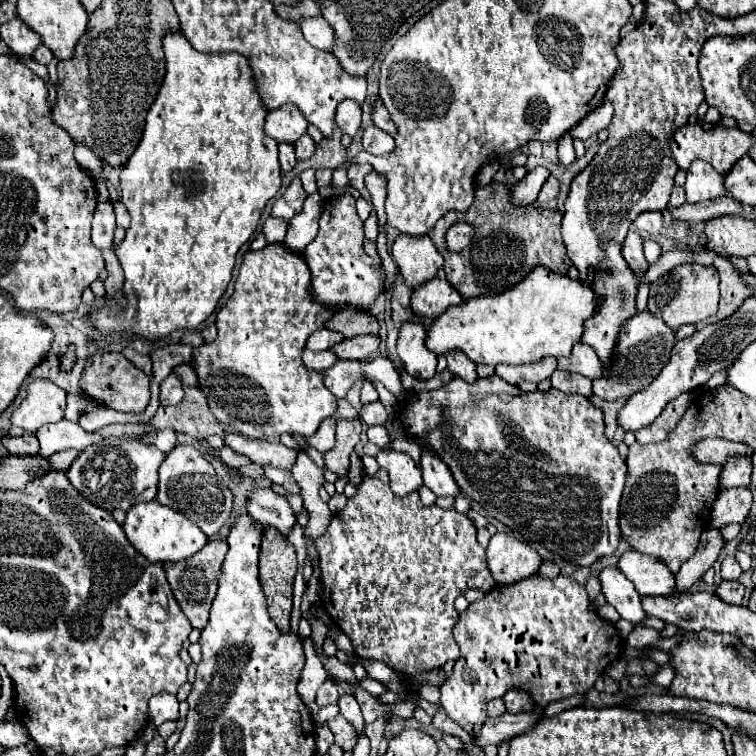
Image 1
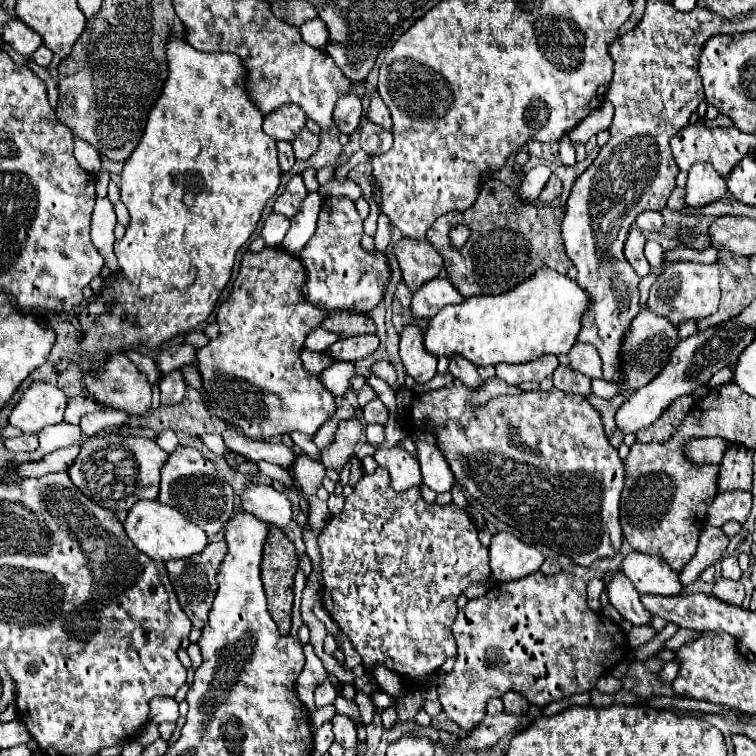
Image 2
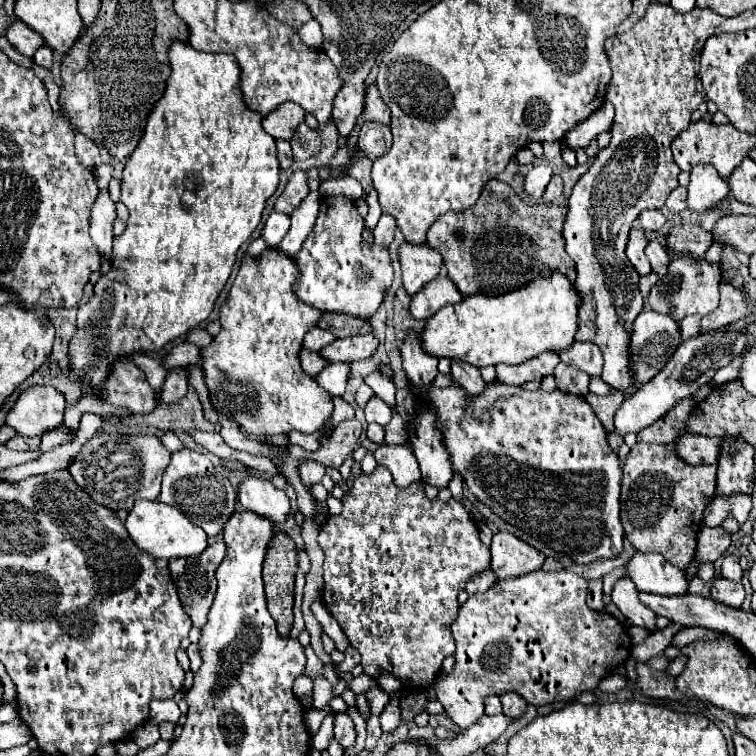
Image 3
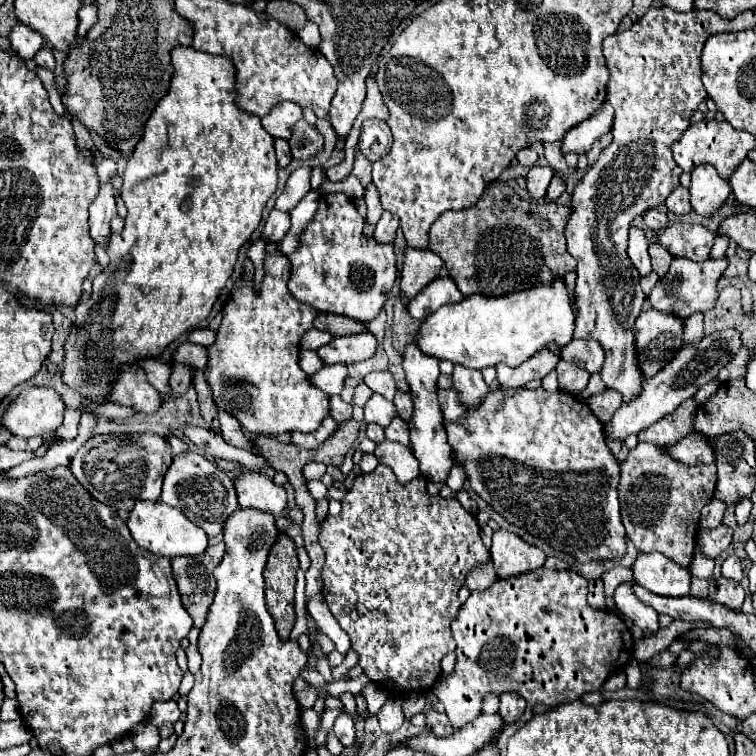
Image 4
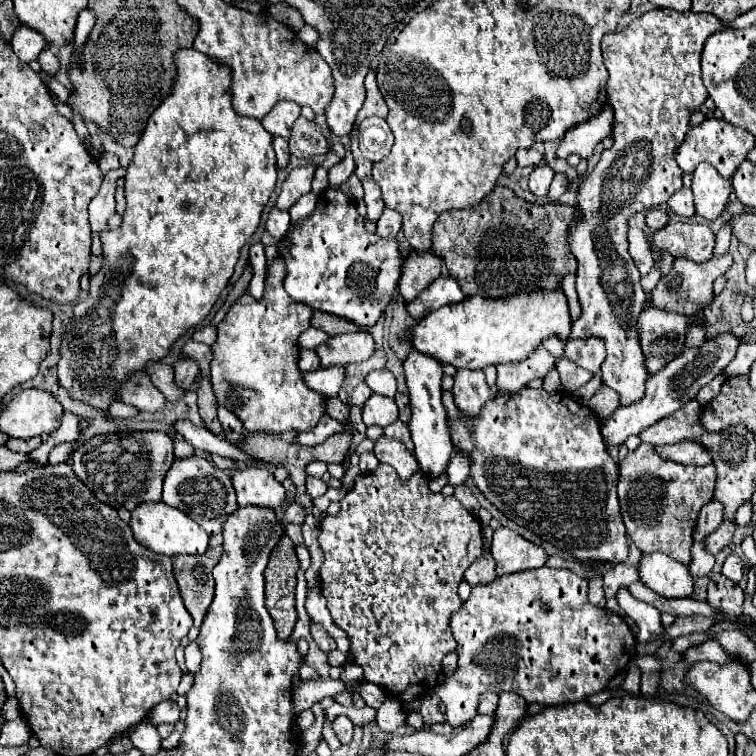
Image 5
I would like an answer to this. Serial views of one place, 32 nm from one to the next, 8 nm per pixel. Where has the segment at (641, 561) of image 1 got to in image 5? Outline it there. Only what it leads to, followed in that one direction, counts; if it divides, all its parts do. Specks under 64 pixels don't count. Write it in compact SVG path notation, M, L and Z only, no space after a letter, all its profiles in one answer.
M644 554L638 570L640 580L664 598L690 598L694 592L694 578L688 566L666 554Z

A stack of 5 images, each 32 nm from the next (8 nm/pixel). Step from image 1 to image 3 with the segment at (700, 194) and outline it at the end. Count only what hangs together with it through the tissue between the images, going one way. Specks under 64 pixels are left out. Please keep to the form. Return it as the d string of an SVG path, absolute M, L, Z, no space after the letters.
M698 164L690 172L688 208L694 212L708 212L728 196L728 182L722 180L712 164Z

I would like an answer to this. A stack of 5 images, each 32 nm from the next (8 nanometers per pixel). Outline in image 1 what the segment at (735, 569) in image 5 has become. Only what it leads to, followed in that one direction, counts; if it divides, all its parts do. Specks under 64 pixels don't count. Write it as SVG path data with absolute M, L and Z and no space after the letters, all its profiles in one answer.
M728 556L728 558L722 560L722 572L720 572L720 576L724 580L738 580L740 574L742 574L742 570L740 570L740 566L738 566L738 562L736 562L734 556Z

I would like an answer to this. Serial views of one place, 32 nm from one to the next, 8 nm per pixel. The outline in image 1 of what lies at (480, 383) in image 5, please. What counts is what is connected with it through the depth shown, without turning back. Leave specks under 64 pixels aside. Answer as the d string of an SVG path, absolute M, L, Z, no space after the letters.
M448 352L446 360L448 360L448 370L450 370L454 376L466 380L468 384L472 384L472 382L478 380L476 364L472 364L472 360L468 360L468 356L464 358L462 352Z

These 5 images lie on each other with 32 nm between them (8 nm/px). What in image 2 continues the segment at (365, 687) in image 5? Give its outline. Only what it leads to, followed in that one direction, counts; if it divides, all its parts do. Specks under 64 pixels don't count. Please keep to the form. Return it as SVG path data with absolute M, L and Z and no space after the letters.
M380 690L380 692L372 692L370 698L372 698L372 704L374 704L374 714L386 710L386 708L392 704L392 696L388 696L388 694L382 692L382 690Z

